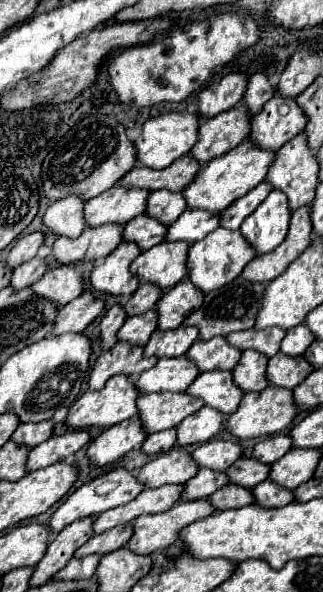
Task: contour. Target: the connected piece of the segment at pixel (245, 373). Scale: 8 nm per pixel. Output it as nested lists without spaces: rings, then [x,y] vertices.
[[[243,351],[239,365],[233,369],[233,383],[243,391],[243,393],[259,393],[265,389],[267,377],[265,377],[265,367],[267,367],[267,357],[257,353],[257,351]]]

